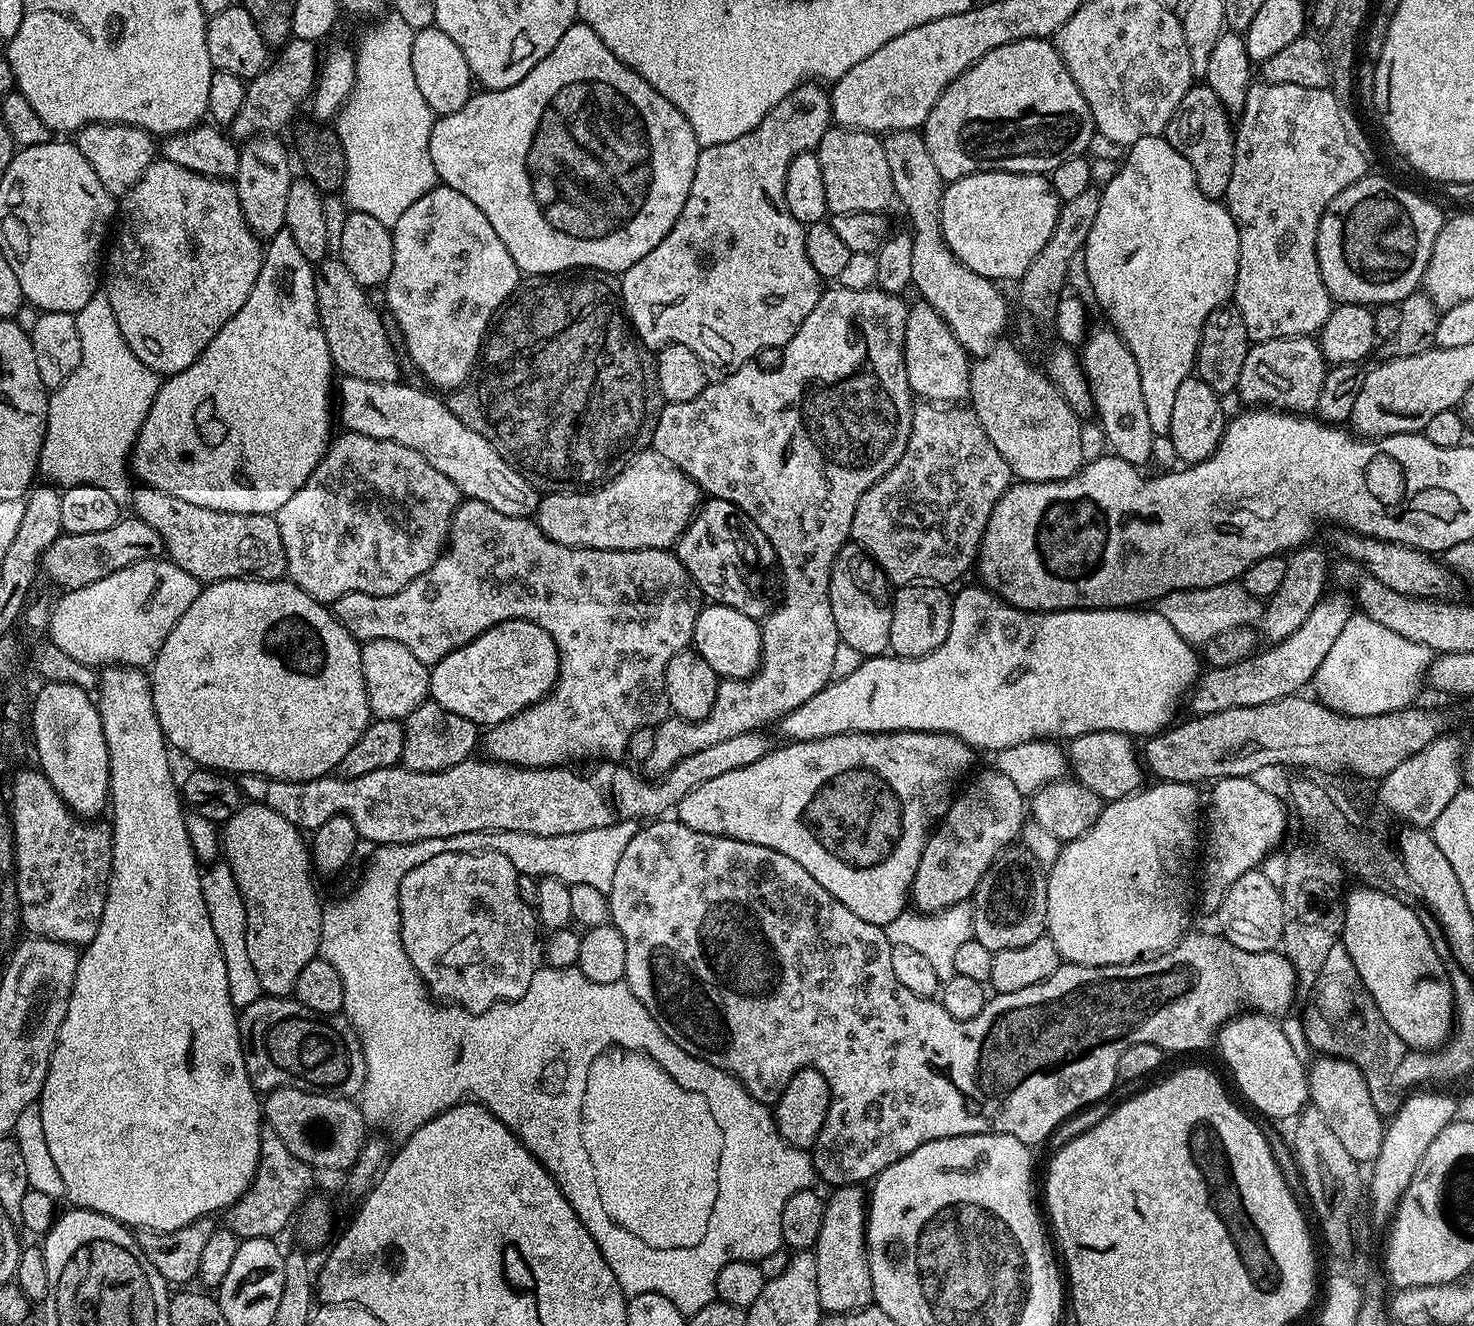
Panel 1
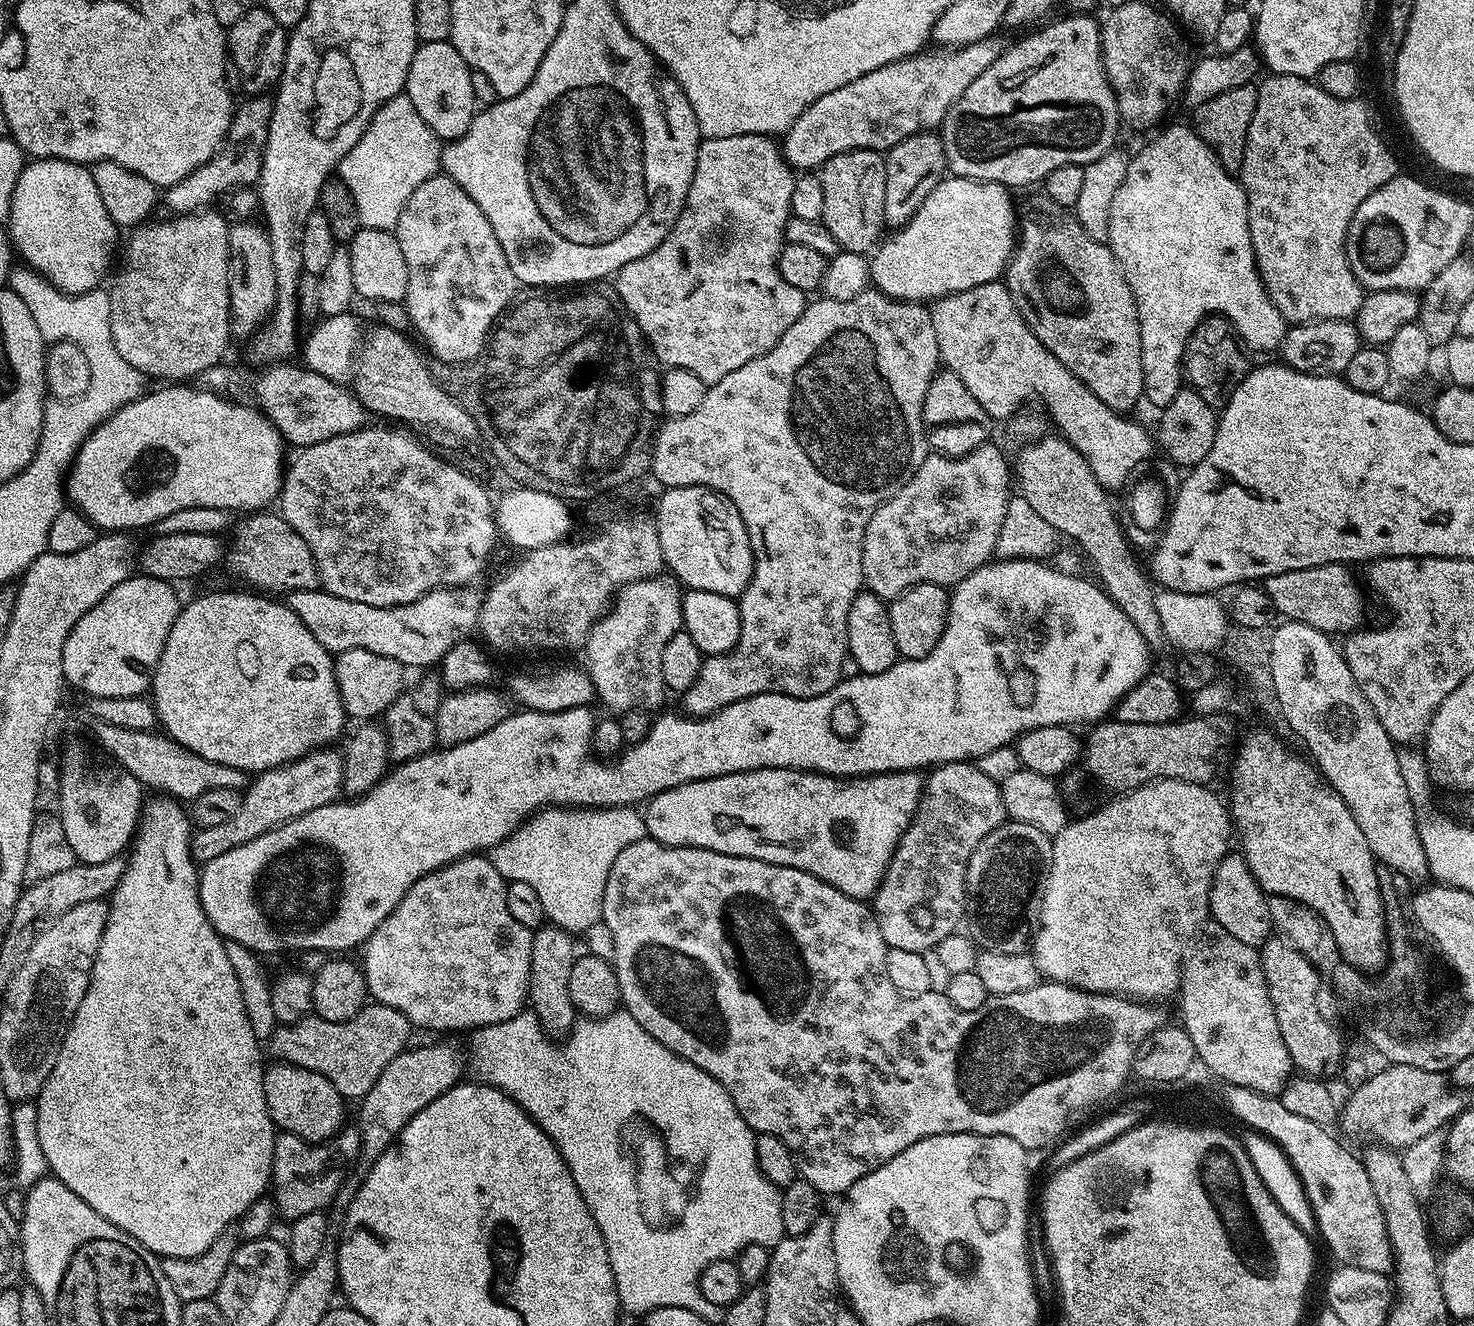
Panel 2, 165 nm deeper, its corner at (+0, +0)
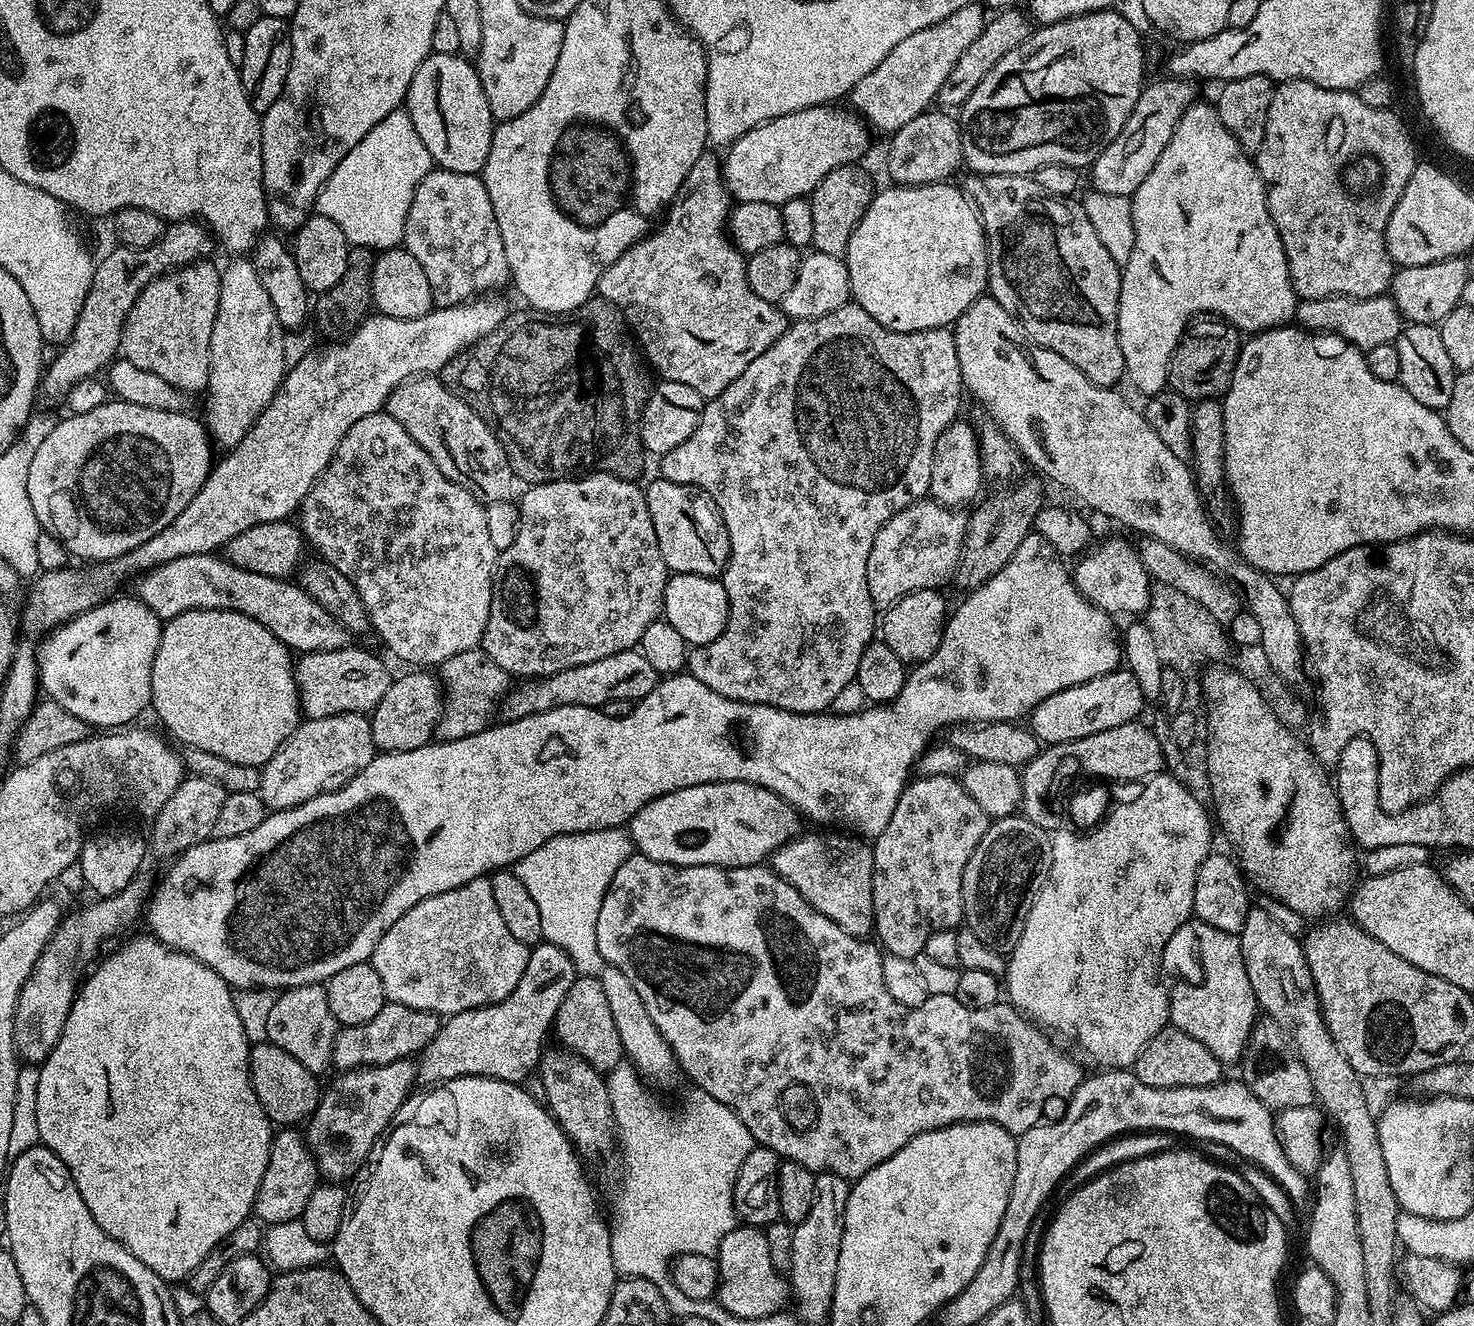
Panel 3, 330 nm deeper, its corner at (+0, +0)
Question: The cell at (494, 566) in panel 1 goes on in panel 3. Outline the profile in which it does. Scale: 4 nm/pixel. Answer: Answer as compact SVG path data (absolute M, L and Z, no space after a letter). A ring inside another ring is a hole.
M190 554L186 558L174 558L162 566L150 569L139 577L138 599L150 606L161 621L173 620L191 608L198 610L230 610L262 622L274 638L278 638L293 653L325 652L347 648L350 633L310 594L306 594L299 583L291 579L279 580L266 574L254 574L234 566L220 554Z

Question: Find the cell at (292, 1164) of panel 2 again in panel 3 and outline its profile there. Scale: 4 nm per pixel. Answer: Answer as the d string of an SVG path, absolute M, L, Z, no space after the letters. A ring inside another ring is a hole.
M411 1059L395 1060L373 1068L349 1068L339 1075L332 1088L323 1089L320 1105L307 1125L306 1139L321 1177L348 1182L367 1162L372 1149L395 1121L396 1113L409 1099L412 1083L415 1085L418 1080L418 1068Z

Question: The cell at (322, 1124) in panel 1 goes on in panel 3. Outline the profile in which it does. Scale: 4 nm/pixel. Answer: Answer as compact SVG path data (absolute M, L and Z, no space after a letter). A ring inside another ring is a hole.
M267 1042L253 1043L248 1054L248 1069L252 1075L254 1094L258 1094L258 1102L262 1102L262 1106L273 1125L299 1125L299 1120L307 1121L320 1105L322 1088L321 1085L316 1085L317 1077L310 1070L306 1070L306 1066L302 1066L302 1062L298 1062L298 1058L290 1058L290 1054L286 1054L286 1050L282 1050L278 1046Z

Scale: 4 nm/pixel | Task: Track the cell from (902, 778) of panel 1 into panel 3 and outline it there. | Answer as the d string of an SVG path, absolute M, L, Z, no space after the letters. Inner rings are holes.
M723 780L702 786L686 786L670 794L654 798L630 821L630 835L639 855L658 862L678 866L718 866L720 868L750 868L760 866L788 841L796 839L801 831L802 817L781 796L766 790L760 784Z

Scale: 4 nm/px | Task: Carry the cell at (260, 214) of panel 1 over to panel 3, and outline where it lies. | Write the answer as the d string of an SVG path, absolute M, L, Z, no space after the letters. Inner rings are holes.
M232 258L228 265L223 265L220 274L220 297L218 314L214 318L214 330L210 333L210 374L204 400L202 423L208 430L209 437L224 450L235 448L242 438L254 426L254 422L266 410L266 406L276 396L286 375L284 367L284 338L286 329L278 322L274 314L274 305L266 294L258 270L251 259Z

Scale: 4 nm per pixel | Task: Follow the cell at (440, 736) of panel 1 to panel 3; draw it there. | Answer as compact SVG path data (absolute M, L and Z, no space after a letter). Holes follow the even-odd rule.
M629 650L619 652L618 654L610 654L610 658L598 658L598 662L586 662L586 666L574 666L570 670L562 670L553 676L543 678L534 678L525 681L520 689L509 691L504 697L502 705L502 716L505 721L521 720L527 716L534 714L542 714L546 710L554 710L562 706L586 706L587 708L603 709L606 702L611 700L631 700L633 702L646 698L646 694L650 694L650 690L654 690L654 686L660 683L662 677L660 673L654 670L654 666L650 666L650 662L646 662L646 658L638 650Z

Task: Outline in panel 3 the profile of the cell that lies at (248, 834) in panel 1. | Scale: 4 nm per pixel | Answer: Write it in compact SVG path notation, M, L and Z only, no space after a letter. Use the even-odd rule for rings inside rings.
M318 983L283 989L271 1008L266 1034L267 1043L286 1050L290 1058L298 1058L298 1062L302 1062L306 1070L321 1074L320 1072L333 1067L332 1047L336 1041L337 1031L338 1025L334 1014L330 1014L327 987L323 983Z

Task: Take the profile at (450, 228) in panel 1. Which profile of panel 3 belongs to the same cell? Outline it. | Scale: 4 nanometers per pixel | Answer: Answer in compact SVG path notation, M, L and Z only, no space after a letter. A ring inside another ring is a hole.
M433 167L426 178L418 182L418 190L414 190L414 202L410 202L410 210L406 214L403 247L418 258L430 282L433 305L442 308L469 303L496 290L492 288L499 284L507 285L510 280L506 246L502 246L502 230L498 230L498 218L494 218L490 194L486 194L483 179L477 174L458 174Z

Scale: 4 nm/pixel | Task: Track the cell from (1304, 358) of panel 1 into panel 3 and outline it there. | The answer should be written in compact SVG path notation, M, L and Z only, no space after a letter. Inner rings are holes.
M1391 295L1371 296L1370 298L1354 298L1353 296L1327 296L1326 298L1314 298L1313 300L1300 300L1296 305L1295 323L1309 332L1340 336L1351 347L1359 348L1367 353L1374 350L1374 346L1386 346L1398 339L1402 331L1402 317L1396 309L1396 304Z

